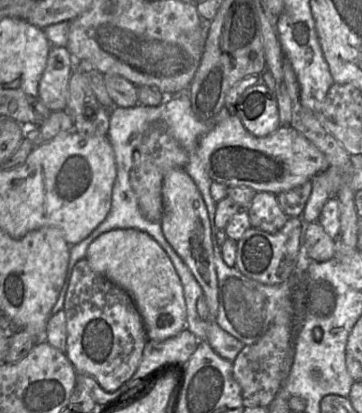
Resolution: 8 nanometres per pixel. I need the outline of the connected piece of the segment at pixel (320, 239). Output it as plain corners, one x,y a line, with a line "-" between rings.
308,223
304,226
302,242
311,261
325,262
335,257
335,240
319,223

